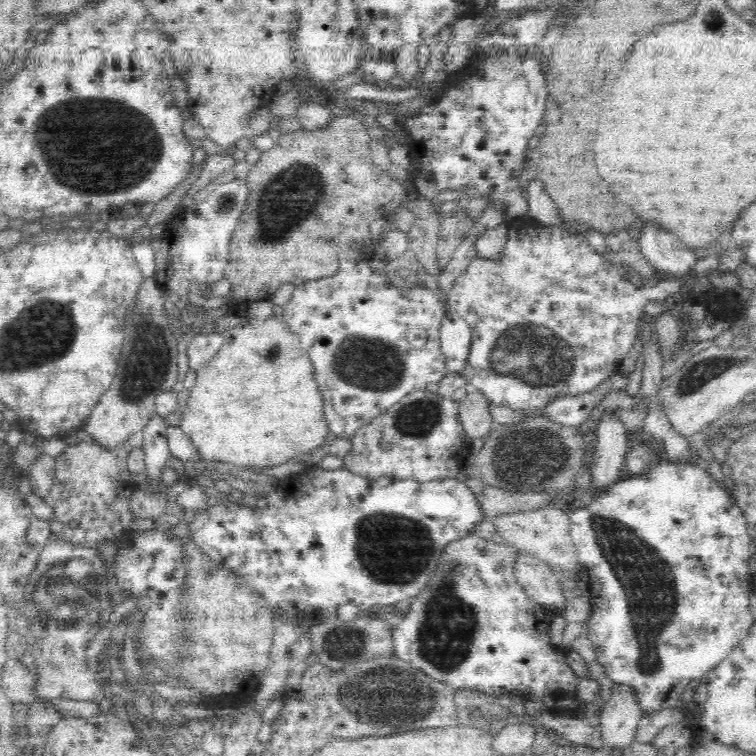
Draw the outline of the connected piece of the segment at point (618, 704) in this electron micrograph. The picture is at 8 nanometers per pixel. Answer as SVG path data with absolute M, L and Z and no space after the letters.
M614 684L611 699L601 709L598 735L608 751L622 750L634 742L640 719L644 716L636 699L636 690L625 684Z

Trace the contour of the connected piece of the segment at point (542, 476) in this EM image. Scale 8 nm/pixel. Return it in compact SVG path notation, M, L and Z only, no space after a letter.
M530 415L510 426L496 424L483 438L481 450L470 456L460 471L467 472L470 477L477 478L484 485L496 486L510 492L557 492L572 486L574 476L583 465L585 442L580 432L575 427L558 424L544 415Z

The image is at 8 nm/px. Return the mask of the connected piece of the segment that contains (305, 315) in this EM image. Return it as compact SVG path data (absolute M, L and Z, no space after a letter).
M342 246L338 250L338 258L340 267L336 274L306 281L294 288L289 302L283 307L282 319L287 322L291 331L299 336L299 343L311 358L312 367L314 367L314 380L318 385L324 401L324 416L330 432L340 438L350 438L359 428L370 424L379 413L383 413L388 408L394 406L394 404L399 403L404 396L408 396L414 391L424 390L432 382L439 383L442 378L449 374L446 371L445 358L439 343L441 322L446 316L448 305L441 302L431 290L419 287L418 283L414 288L398 288L387 280L387 275L384 276L374 273L370 265L368 265L364 249L354 250L354 247Z

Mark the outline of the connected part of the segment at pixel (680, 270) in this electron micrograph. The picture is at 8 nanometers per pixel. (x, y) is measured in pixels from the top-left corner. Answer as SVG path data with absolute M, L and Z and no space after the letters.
M654 224L644 226L638 245L648 264L658 271L675 276L691 274L694 271L697 257L692 249L678 242L672 232L666 232Z

